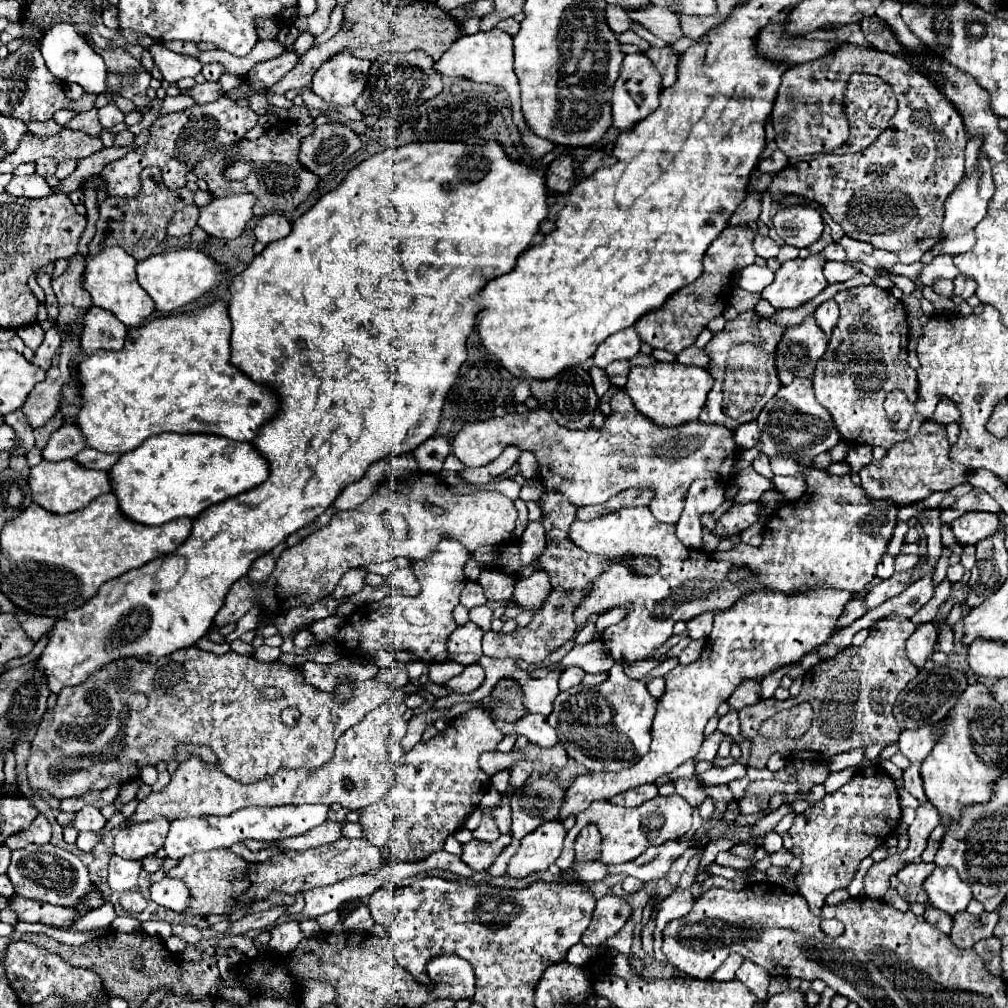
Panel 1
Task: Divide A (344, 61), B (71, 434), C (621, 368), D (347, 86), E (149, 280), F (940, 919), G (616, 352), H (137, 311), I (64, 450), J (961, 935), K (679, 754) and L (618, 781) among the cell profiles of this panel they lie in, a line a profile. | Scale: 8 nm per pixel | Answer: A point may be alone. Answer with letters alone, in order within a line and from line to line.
A D
B I
C
E
F
G
H
J
K L

